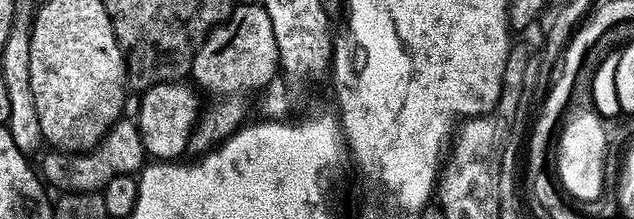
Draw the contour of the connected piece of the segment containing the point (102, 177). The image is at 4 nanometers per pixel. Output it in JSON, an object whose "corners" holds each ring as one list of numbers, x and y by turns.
{"corners":[[127,118,117,120,106,135,87,152,48,150,40,158,38,172,43,183,48,186,53,184,54,187,60,188,56,190,61,193,100,192,112,178,116,178,118,175,131,176,139,173,146,163,139,123,135,119,127,120]]}

